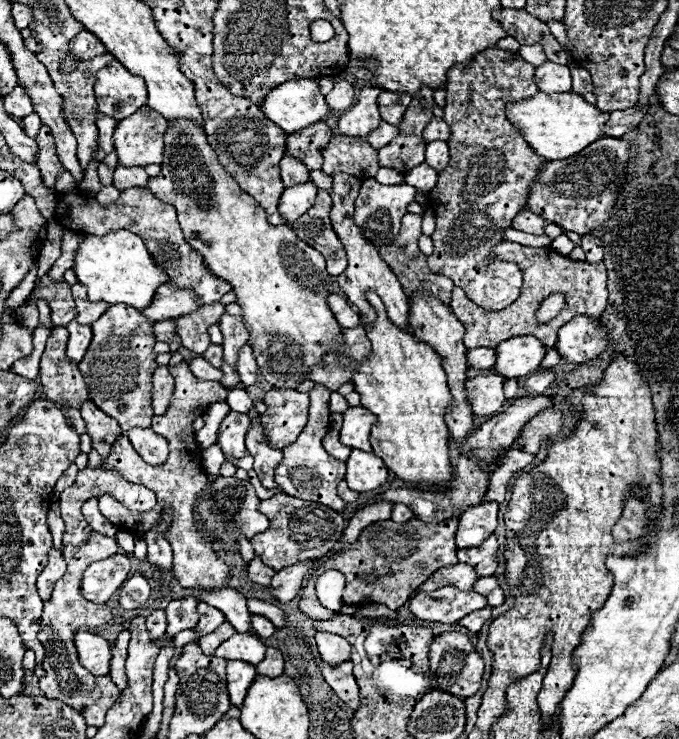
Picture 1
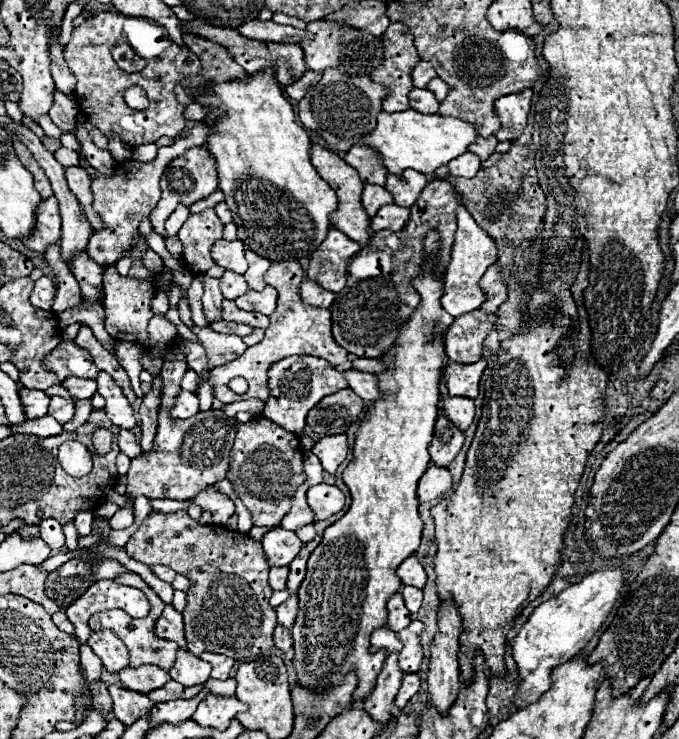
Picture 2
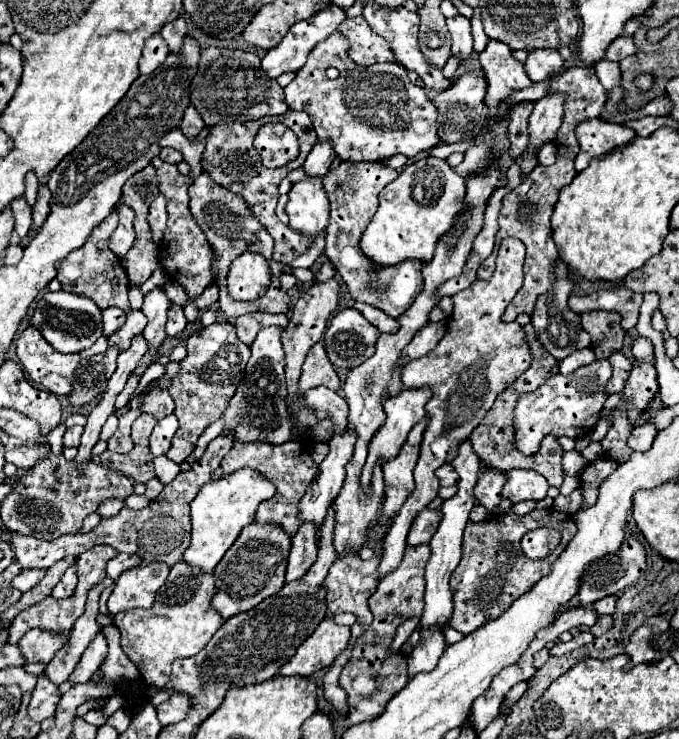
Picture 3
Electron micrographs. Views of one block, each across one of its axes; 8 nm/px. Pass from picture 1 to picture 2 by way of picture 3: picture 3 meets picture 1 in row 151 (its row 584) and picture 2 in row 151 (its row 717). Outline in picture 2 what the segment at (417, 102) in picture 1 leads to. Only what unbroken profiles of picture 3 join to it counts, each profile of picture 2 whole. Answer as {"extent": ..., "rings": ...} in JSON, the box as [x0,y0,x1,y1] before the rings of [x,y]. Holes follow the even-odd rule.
{"extent":[344,144,388,186],"rings":[[[356,144],[346,152],[344,160],[360,172],[364,184],[378,184],[378,186],[386,184],[388,170],[384,168],[382,156],[374,148],[366,144]]]}

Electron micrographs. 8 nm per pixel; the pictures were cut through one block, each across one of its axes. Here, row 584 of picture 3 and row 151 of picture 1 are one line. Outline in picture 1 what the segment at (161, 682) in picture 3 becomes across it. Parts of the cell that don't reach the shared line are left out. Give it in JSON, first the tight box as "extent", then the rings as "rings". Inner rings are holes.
{"extent":[148,120,342,388],"rings":[[[170,120],[164,132],[164,148],[162,170],[156,178],[150,178],[148,188],[162,202],[176,208],[186,242],[202,254],[214,276],[226,280],[232,286],[236,302],[242,308],[244,324],[250,334],[248,344],[254,350],[260,374],[276,388],[294,388],[298,382],[308,380],[310,368],[320,364],[324,354],[342,352],[340,326],[326,304],[330,276],[326,272],[324,256],[302,242],[290,226],[268,224],[268,216],[258,206],[258,202],[252,200],[252,196],[248,196],[218,162],[218,154],[212,150],[204,130],[198,124],[192,120]]]}

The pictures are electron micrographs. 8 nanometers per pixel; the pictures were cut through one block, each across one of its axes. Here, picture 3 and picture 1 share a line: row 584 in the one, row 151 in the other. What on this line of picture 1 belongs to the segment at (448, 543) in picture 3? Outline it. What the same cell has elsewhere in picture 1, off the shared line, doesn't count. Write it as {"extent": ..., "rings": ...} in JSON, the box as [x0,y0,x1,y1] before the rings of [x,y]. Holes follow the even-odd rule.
{"extent":[426,140,450,170],"rings":[[[434,140],[428,142],[426,146],[426,164],[432,166],[434,170],[444,170],[444,166],[448,166],[450,154],[448,154],[448,144],[444,140]]]}

